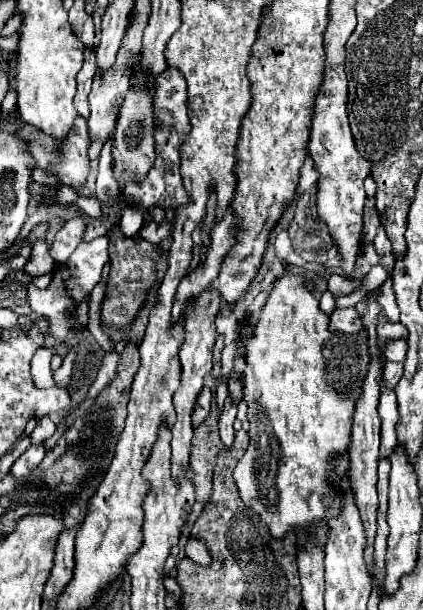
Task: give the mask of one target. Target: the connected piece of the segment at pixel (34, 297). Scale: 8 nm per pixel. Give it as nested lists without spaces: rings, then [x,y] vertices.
[[[103,235],[96,241],[82,240],[76,250],[69,257],[68,261],[63,264],[54,263],[56,273],[52,275],[52,283],[46,289],[28,289],[28,299],[30,307],[36,315],[46,315],[48,317],[48,329],[54,333],[58,341],[66,341],[70,335],[70,329],[78,325],[76,319],[64,317],[68,311],[76,311],[78,303],[92,291],[92,287],[100,281],[102,277],[102,267],[109,261],[110,236]]]

